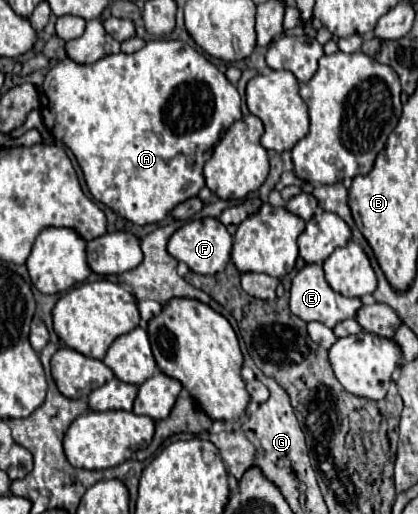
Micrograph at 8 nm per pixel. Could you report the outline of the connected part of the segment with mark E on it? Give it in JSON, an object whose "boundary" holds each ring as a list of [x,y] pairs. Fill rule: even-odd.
{"boundary":[[[305,264],[295,278],[291,280],[291,290],[289,290],[289,306],[291,312],[295,316],[299,316],[305,322],[317,320],[321,324],[325,324],[327,328],[333,328],[337,322],[347,320],[347,318],[355,318],[357,310],[361,308],[361,300],[359,298],[345,298],[339,292],[335,292],[323,276],[323,266],[321,264]]]}

